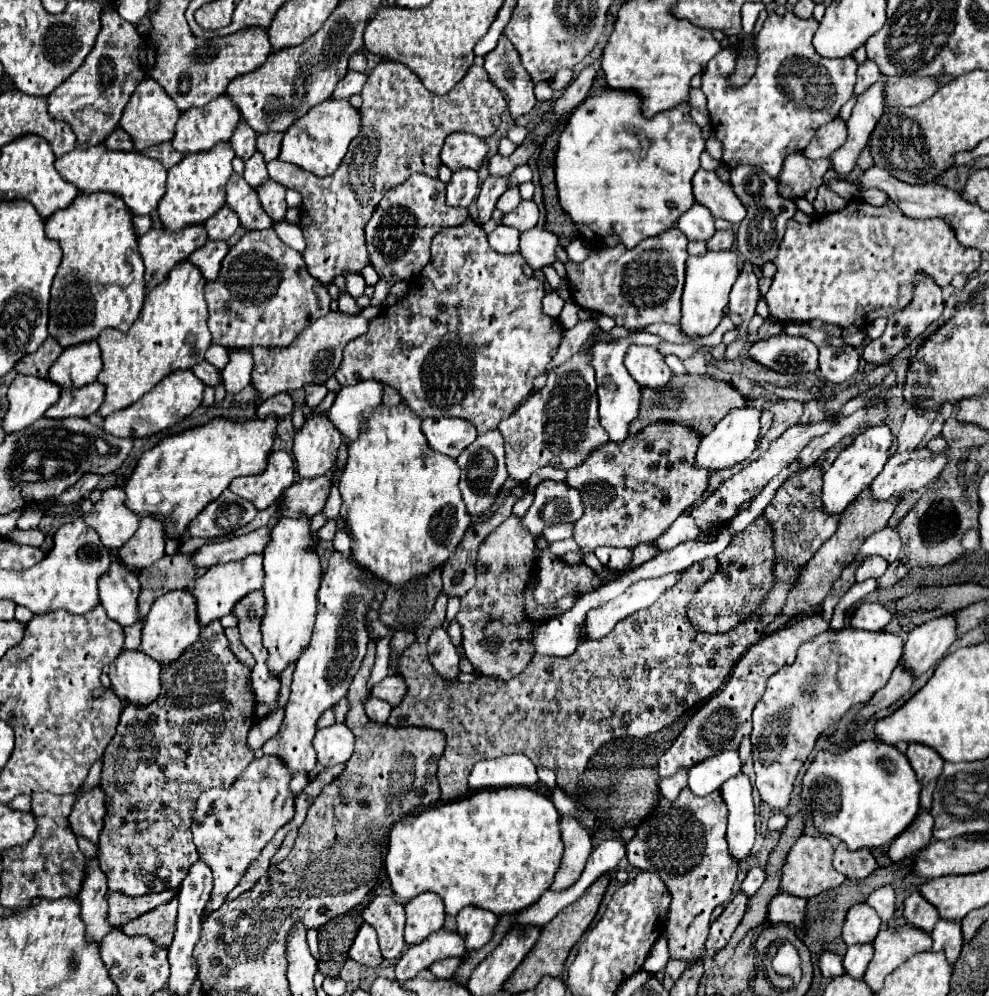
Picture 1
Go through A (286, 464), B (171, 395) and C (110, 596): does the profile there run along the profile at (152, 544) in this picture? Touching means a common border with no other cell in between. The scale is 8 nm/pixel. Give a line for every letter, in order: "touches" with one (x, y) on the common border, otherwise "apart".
A: apart
B: apart
C: touches (125, 565)

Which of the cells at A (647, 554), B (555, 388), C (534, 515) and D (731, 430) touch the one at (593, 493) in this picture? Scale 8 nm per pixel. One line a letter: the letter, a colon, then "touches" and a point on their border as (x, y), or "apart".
A: touches (643, 542)
B: touches (588, 457)
C: touches (580, 498)
D: touches (695, 456)

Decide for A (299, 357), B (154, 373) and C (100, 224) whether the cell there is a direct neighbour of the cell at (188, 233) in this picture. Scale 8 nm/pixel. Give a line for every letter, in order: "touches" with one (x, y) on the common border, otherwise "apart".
A: apart
B: touches (167, 276)
C: touches (143, 264)

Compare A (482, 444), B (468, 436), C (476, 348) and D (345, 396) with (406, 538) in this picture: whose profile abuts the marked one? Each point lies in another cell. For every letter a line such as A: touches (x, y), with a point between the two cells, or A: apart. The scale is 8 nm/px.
A: touches (459, 488)
B: touches (431, 447)
C: touches (412, 410)
D: touches (365, 424)

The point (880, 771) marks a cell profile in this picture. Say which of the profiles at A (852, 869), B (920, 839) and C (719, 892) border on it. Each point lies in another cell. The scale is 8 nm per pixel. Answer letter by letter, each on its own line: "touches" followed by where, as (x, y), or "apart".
A: touches (854, 849)
B: touches (906, 828)
C: apart

